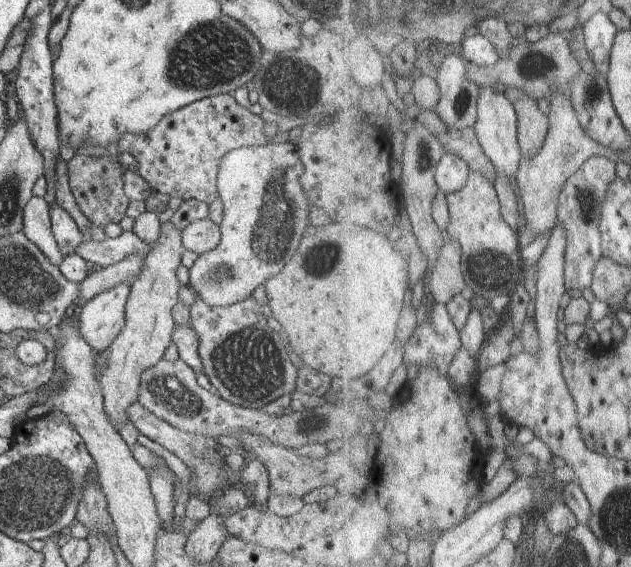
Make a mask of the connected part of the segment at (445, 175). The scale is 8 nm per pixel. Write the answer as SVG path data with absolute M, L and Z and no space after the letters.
M447 152L441 159L436 173L442 192L448 194L461 191L473 173L471 164L460 155Z

